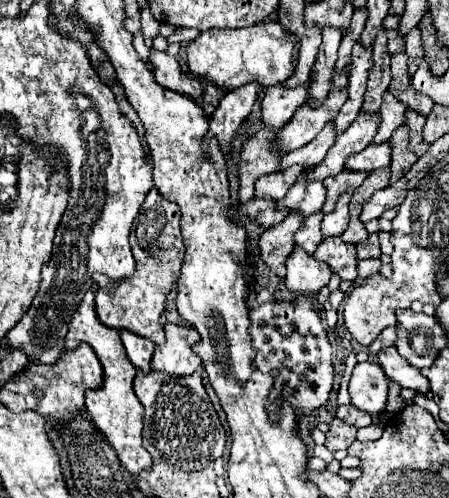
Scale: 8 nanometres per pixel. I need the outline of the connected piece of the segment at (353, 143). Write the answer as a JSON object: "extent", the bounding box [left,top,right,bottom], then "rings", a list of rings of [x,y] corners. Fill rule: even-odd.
{"extent":[307,112,379,180],"rings":[[[361,112],[359,120],[355,120],[355,124],[351,124],[351,128],[347,128],[347,132],[341,132],[337,136],[337,142],[327,152],[323,164],[319,164],[313,172],[309,172],[307,178],[325,180],[327,176],[339,174],[343,170],[347,156],[367,148],[373,142],[373,136],[377,130],[379,130],[379,114]]]}

